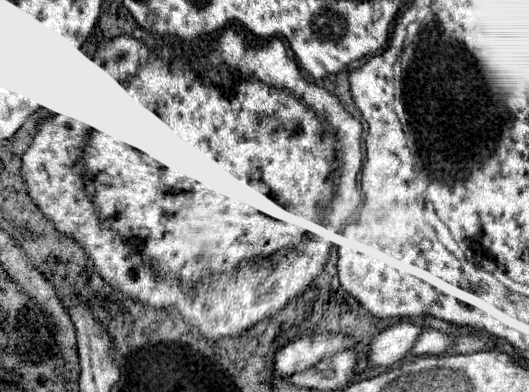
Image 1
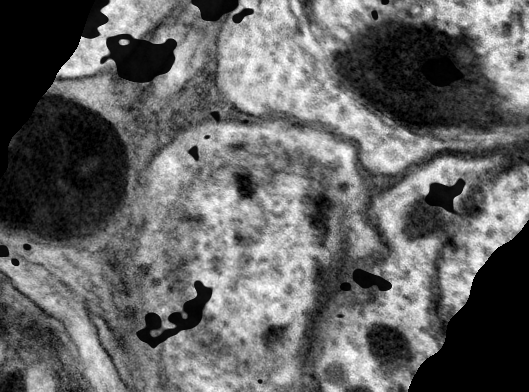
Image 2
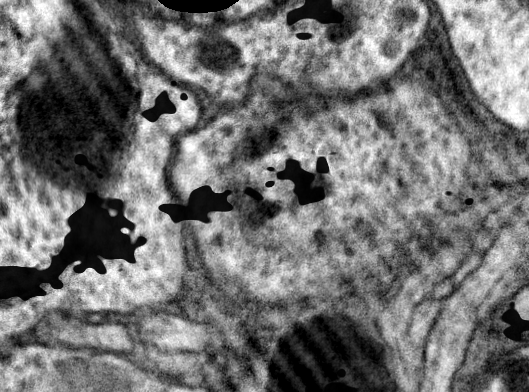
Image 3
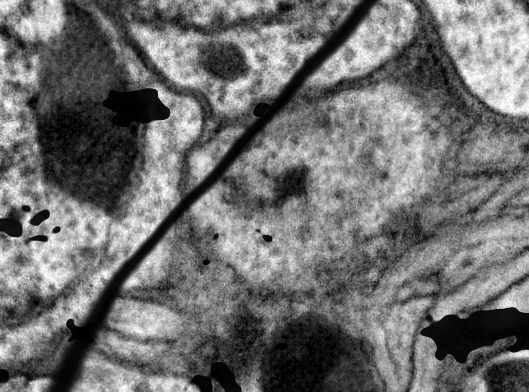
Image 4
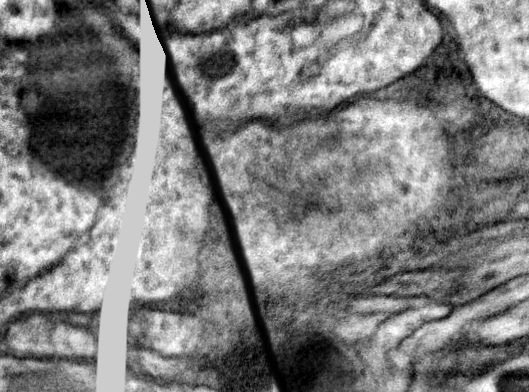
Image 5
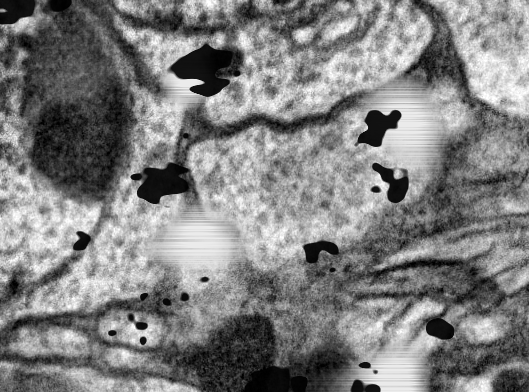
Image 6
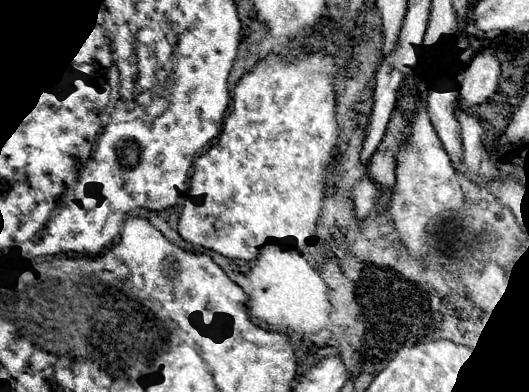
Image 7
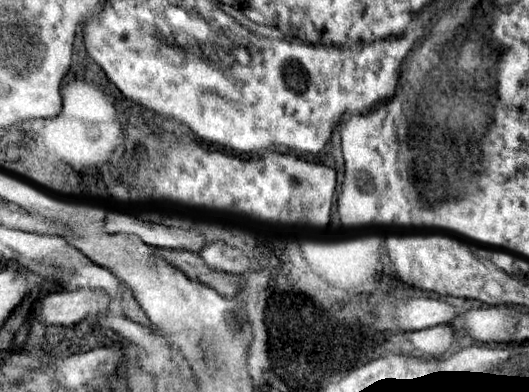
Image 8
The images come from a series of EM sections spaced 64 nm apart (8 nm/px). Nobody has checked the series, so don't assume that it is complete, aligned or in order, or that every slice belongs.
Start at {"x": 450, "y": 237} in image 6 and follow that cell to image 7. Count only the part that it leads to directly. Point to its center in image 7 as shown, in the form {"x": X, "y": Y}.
{"x": 391, "y": 75}

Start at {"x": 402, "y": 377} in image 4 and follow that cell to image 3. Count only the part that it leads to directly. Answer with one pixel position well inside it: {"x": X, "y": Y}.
{"x": 425, "y": 316}

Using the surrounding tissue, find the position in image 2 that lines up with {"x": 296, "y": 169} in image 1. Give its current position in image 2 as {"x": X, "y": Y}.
{"x": 288, "y": 187}

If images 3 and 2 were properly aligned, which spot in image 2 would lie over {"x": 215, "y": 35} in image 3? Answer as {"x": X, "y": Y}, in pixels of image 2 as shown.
{"x": 434, "y": 228}

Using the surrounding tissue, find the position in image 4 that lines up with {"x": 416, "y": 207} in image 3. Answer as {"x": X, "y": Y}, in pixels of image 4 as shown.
{"x": 402, "y": 199}

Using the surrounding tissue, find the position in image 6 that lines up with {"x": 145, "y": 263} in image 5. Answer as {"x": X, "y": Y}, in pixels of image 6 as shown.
{"x": 125, "y": 268}

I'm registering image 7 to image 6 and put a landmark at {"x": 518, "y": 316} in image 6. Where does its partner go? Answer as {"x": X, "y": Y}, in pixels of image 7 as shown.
{"x": 489, "y": 30}

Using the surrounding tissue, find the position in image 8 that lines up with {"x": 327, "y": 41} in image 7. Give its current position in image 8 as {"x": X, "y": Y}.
{"x": 98, "y": 188}

